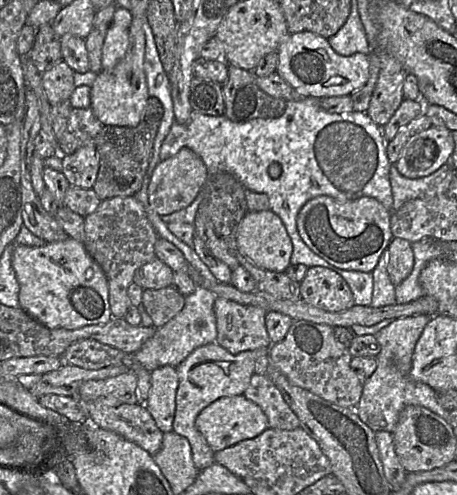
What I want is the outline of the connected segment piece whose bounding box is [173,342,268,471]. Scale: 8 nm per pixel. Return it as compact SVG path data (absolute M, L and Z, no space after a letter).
M217 342L196 348L177 367L178 388L173 431L188 439L195 467L202 471L213 464L215 452L195 426L198 414L213 401L227 396L242 395L248 388L258 359L268 356L268 348L232 354Z

